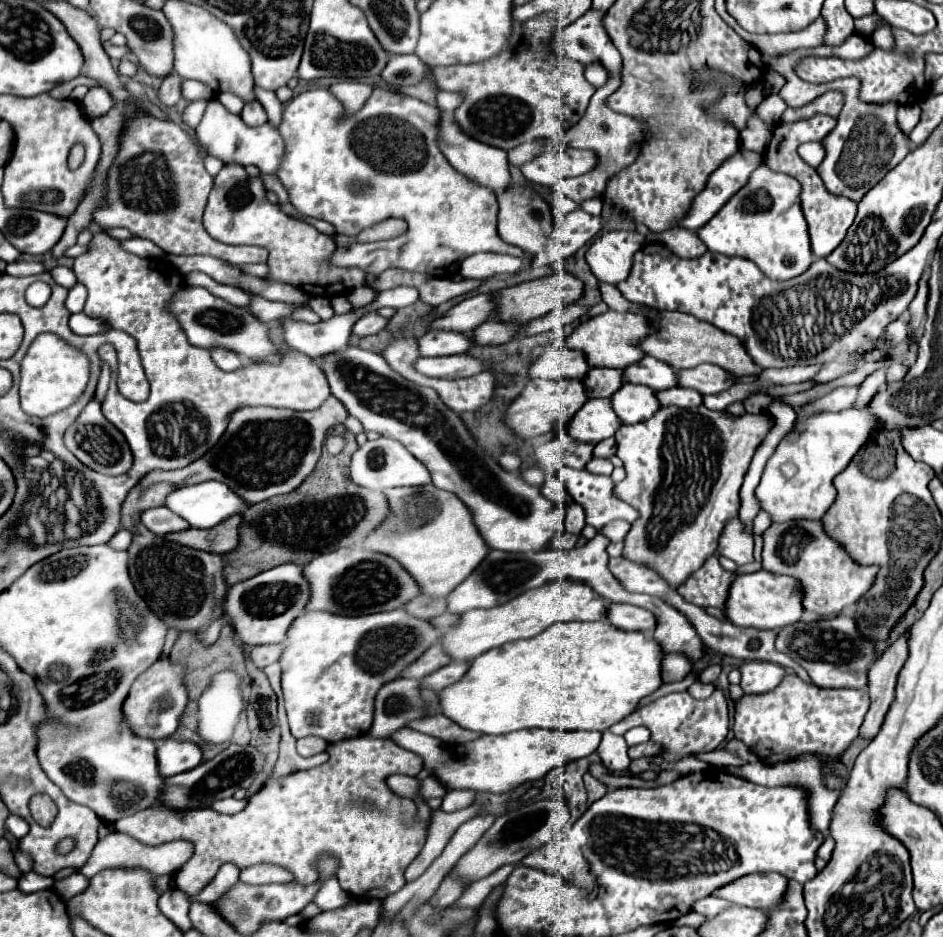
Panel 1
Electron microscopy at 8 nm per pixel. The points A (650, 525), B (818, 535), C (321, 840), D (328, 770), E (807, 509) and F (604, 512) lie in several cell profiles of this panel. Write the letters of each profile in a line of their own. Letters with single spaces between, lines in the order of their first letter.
A
B
C D
E
F

